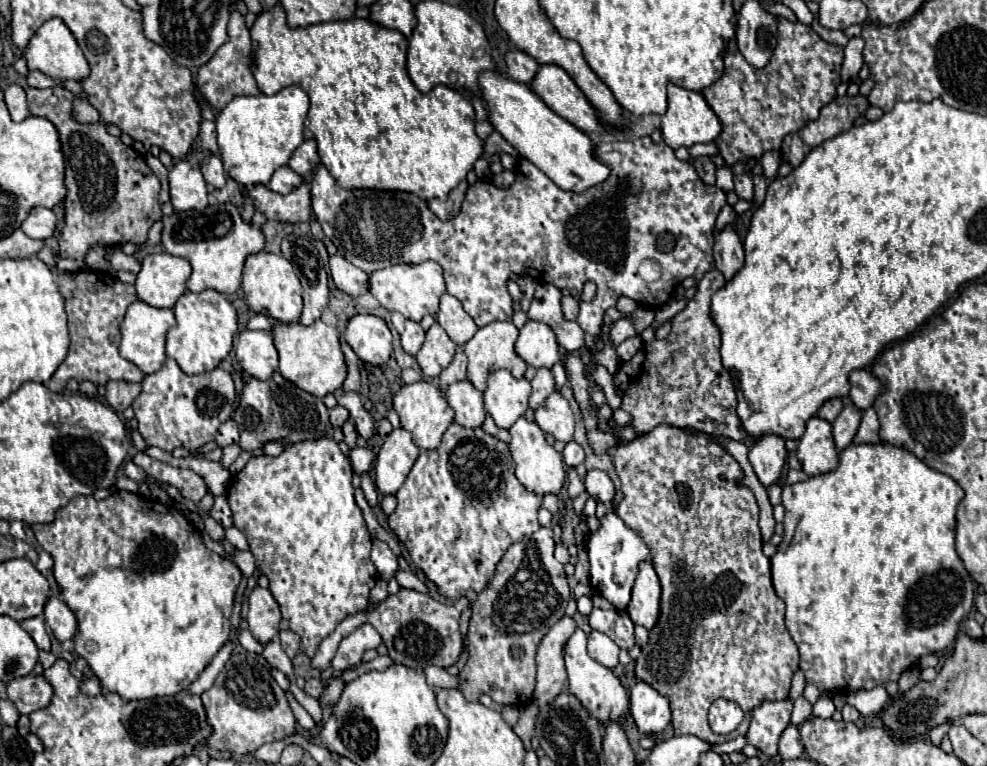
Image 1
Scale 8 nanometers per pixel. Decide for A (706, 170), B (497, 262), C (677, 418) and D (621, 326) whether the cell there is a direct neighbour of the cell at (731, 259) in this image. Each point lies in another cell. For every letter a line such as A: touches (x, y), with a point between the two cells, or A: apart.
A: apart
B: touches (712, 250)
C: touches (721, 273)
D: apart

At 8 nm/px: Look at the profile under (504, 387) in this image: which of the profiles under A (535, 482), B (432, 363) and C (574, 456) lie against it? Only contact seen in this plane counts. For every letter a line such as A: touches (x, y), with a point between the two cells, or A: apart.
A: touches (515, 421)
B: apart
C: apart

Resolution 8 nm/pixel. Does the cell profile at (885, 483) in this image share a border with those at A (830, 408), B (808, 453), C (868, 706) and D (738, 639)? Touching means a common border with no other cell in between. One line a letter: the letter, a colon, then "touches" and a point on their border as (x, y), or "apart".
A: apart
B: touches (830, 470)
C: touches (864, 689)
D: touches (783, 613)

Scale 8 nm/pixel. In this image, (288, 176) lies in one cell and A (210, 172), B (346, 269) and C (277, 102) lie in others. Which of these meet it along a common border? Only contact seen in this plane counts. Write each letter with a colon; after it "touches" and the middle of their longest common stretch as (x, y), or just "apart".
A: apart
B: apart
C: touches (275, 171)

